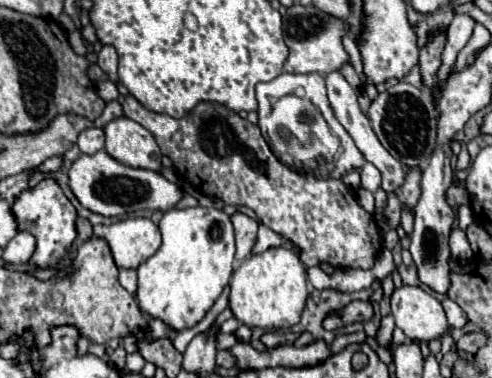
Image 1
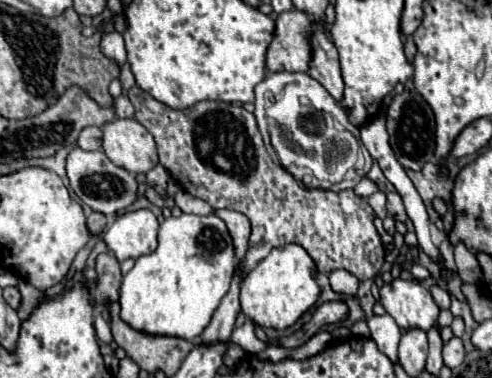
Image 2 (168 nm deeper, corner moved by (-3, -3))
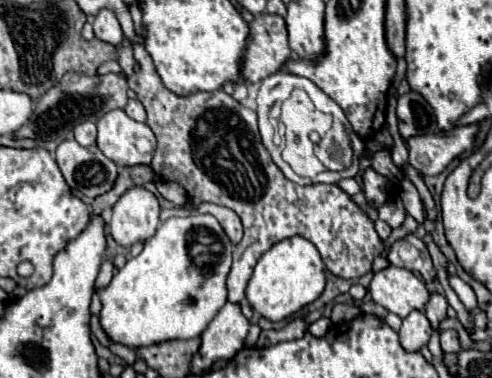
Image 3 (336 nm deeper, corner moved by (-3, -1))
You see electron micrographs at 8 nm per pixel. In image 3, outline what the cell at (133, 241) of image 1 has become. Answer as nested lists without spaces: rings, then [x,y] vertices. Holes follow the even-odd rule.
[[[133,187],[115,203],[109,233],[117,245],[125,249],[139,241],[145,243],[155,235],[159,211],[161,209],[153,193],[143,187]]]

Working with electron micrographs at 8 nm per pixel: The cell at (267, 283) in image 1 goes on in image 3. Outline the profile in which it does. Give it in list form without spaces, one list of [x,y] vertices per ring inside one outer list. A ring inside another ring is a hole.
[[[291,237],[275,243],[255,265],[255,271],[247,283],[245,297],[253,311],[261,313],[265,319],[277,323],[305,305],[313,303],[325,287],[325,271],[317,247],[305,237]]]

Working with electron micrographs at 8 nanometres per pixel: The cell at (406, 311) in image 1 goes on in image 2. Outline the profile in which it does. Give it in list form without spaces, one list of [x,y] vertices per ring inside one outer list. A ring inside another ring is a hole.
[[[393,279],[381,287],[379,295],[379,303],[401,329],[419,327],[427,331],[439,317],[439,307],[429,289],[417,281]]]

